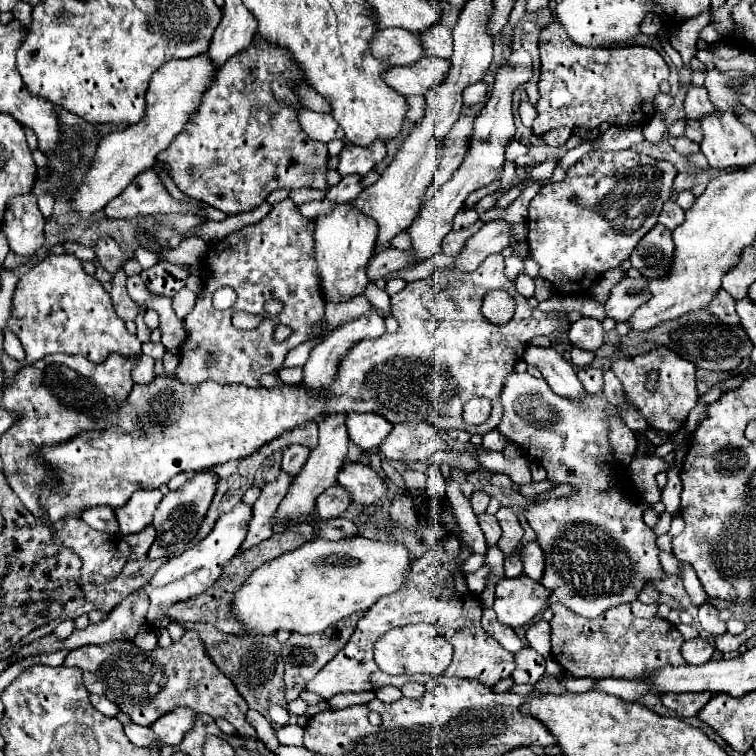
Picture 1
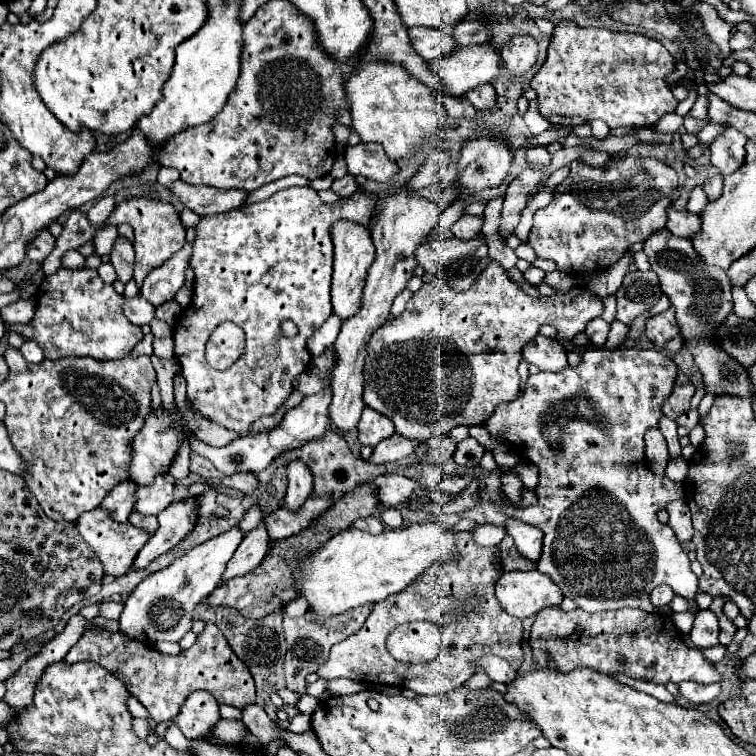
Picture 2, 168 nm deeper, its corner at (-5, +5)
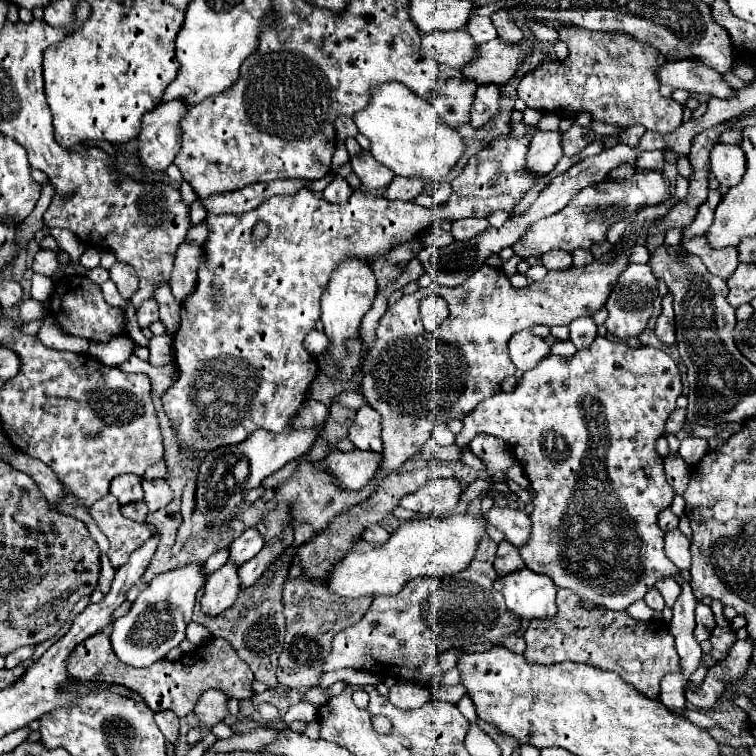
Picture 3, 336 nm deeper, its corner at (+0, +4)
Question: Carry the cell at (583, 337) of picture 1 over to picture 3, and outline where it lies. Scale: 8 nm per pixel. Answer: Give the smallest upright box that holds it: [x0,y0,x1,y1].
[568,316,596,350]

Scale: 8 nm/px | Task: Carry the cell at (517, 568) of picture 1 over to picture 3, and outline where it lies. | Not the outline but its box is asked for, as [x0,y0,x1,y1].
[494,542,524,576]

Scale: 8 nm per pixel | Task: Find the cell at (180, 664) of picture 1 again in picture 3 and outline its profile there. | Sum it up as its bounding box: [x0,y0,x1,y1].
[68,632,254,716]

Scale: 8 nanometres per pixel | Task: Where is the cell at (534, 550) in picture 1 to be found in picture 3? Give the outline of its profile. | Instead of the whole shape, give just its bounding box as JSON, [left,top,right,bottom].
[484,506,530,546]

